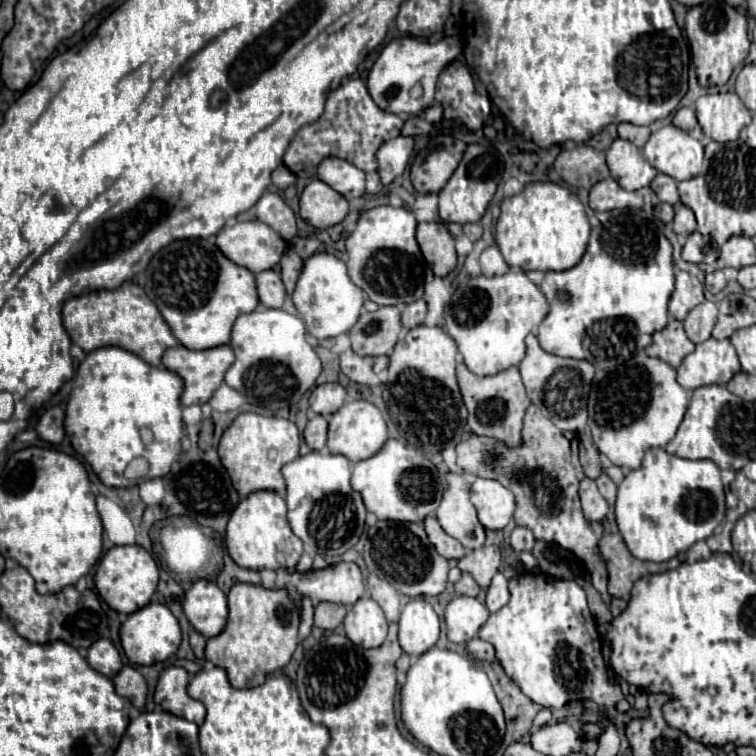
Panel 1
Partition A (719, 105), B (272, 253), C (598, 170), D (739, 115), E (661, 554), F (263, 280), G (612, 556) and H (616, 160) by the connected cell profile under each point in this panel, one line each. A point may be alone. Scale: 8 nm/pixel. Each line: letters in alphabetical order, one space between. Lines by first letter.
A D
B
C
E
F
G
H

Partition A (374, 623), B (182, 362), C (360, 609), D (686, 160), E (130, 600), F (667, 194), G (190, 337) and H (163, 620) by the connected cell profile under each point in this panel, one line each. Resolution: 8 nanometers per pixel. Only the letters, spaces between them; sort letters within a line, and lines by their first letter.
A C
B
D
E
F
G
H

